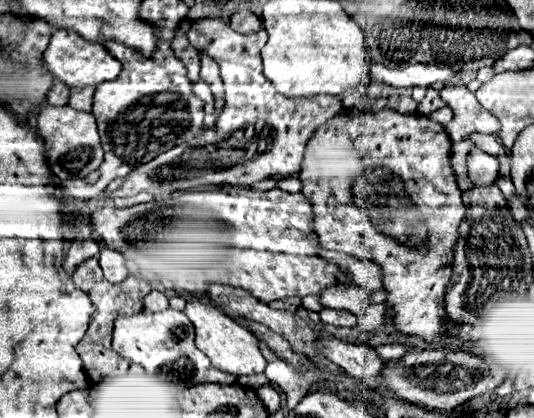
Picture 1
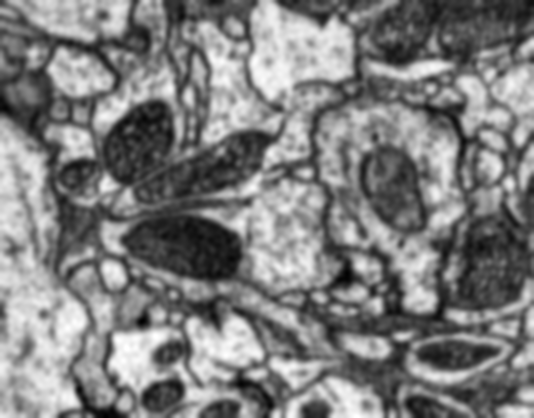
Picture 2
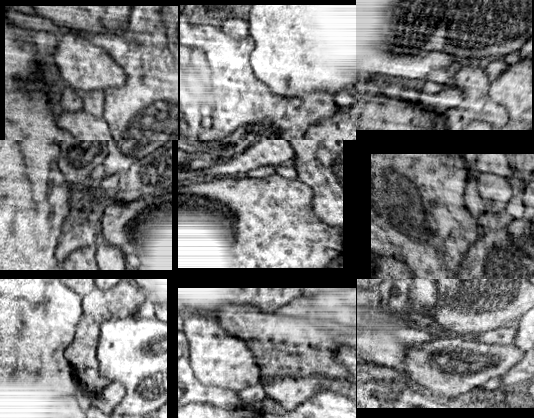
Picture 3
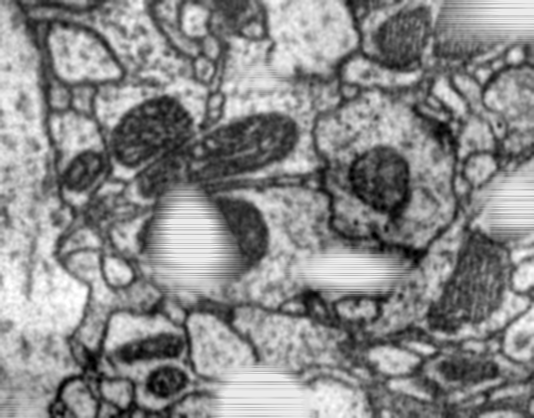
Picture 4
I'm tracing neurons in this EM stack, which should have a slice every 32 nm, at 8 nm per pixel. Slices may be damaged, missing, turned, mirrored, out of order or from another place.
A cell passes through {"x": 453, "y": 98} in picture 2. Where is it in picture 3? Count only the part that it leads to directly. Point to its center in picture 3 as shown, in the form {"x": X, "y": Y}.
{"x": 447, "y": 98}

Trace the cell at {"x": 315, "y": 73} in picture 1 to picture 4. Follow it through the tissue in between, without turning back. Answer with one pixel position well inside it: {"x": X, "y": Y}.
{"x": 315, "y": 32}

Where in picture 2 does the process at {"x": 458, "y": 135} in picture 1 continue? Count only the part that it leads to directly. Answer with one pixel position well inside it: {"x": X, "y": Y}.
{"x": 479, "y": 109}

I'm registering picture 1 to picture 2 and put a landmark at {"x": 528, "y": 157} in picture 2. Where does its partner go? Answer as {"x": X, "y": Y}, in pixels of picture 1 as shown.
{"x": 520, "y": 156}

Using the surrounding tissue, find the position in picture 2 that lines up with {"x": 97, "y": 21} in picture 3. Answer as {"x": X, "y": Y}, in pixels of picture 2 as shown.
{"x": 92, "y": 27}

